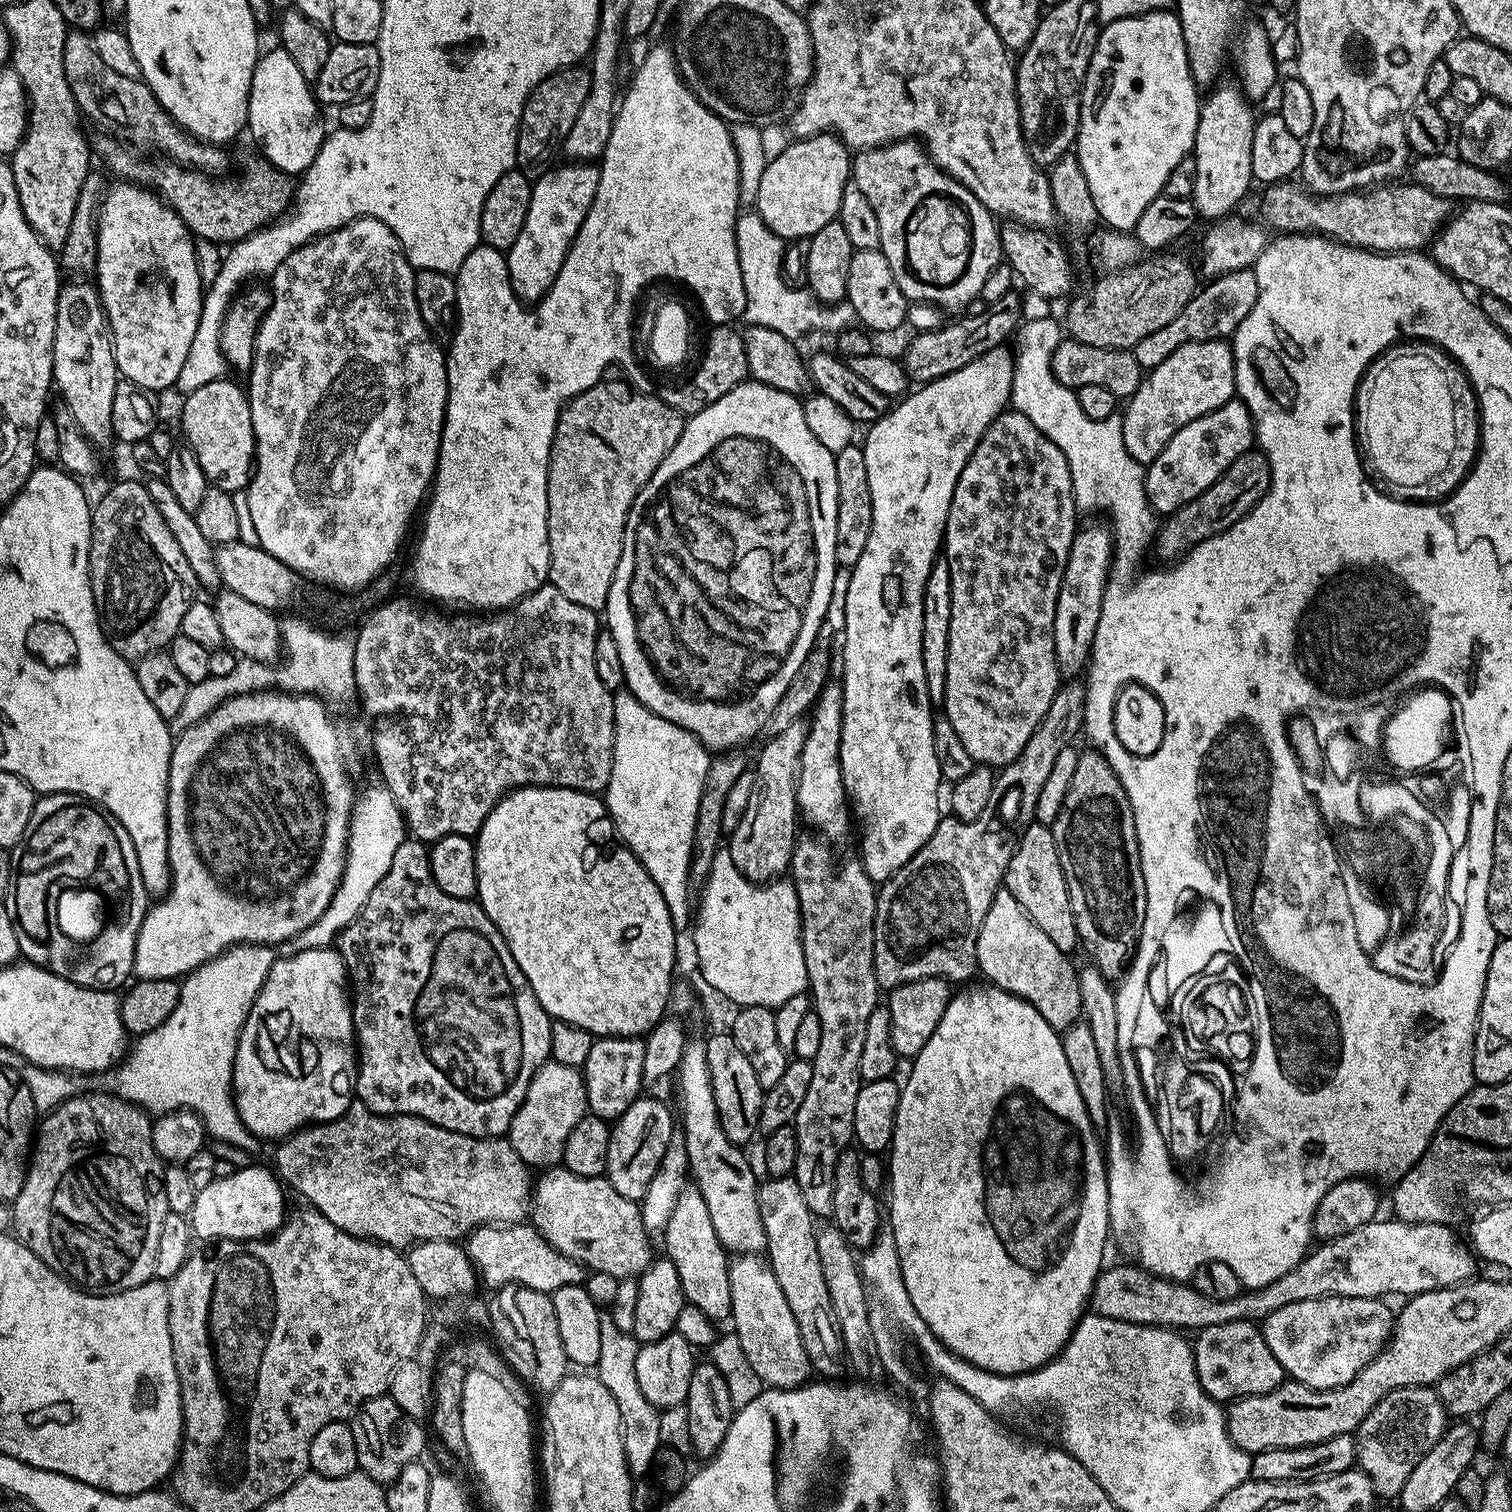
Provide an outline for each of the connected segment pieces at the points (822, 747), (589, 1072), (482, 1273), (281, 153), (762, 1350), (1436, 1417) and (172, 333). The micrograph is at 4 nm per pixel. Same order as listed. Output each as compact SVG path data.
M826 683L810 712L808 737L800 755L800 774L796 785L796 803L803 823L805 820L806 823L821 828L824 831L823 839L833 845L842 843L847 838L848 831L851 828L853 831L854 828L854 816L846 803L842 770L840 769L843 713L843 687L839 683Z
M605 1036L593 1039L590 1054L582 1069L591 1115L614 1122L641 1095L645 1041L630 1036Z
M528 1222L477 1228L467 1237L466 1251L478 1270L479 1279L483 1283L485 1280L492 1290L499 1290L506 1284L521 1284L523 1288L555 1294L562 1286L583 1285L586 1280L584 1265L554 1250L554 1246Z
M282 46L263 53L254 70L248 103L247 131L264 147L263 159L280 172L296 178L308 171L318 158L318 150L326 135L320 121L321 105L318 103L310 81L302 78L302 70Z
M740 1254L729 1263L730 1298L735 1336L741 1342L746 1358L764 1386L768 1388L801 1388L813 1375L812 1363L802 1346L802 1334L794 1313L786 1303L786 1294L774 1278L772 1266L758 1254Z
M1432 1386L1399 1388L1370 1414L1356 1429L1356 1464L1359 1471L1365 1472L1379 1499L1395 1499L1410 1478L1411 1471L1418 1466L1423 1456L1442 1439L1449 1427L1450 1417L1440 1400L1440 1393Z
M116 182L100 201L96 217L94 283L108 320L117 373L149 394L157 394L163 388L171 389L182 370L182 362L186 362L190 341L198 330L206 288L200 278L196 240L192 233L173 208L143 184Z

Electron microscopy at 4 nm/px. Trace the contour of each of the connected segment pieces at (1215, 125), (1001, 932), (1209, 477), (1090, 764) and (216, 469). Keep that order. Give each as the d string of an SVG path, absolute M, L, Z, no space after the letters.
M1235 83L1213 87L1209 96L1203 97L1198 118L1198 130L1192 143L1198 178L1194 178L1194 190L1190 197L1196 211L1208 222L1225 219L1235 213L1240 199L1254 184L1250 152L1254 146L1254 130L1257 113L1252 113L1253 105Z
M1001 887L986 910L982 930L978 930L976 966L979 975L985 976L989 985L1022 998L1050 1026L1063 1030L1077 1023L1083 1013L1082 990L1078 984L1078 968L1072 965L1069 953L1058 950L1042 930L1032 927L1032 920L1022 910L1018 898L1010 890Z
M1233 398L1218 410L1202 418L1194 418L1194 422L1182 426L1182 430L1170 438L1162 454L1147 465L1144 489L1148 495L1149 509L1156 514L1171 514L1191 500L1196 500L1207 488L1214 486L1216 479L1232 465L1234 458L1249 452L1255 438L1256 426L1252 415L1239 398Z
M1095 750L1087 751L1080 752L1078 770L1074 770L1074 782L1070 782L1066 802L1050 827L1058 846L1062 874L1066 874L1070 906L1074 910L1083 951L1092 955L1091 963L1107 980L1116 982L1128 971L1132 957L1136 955L1142 922L1146 922L1146 882L1142 878L1138 834L1128 792L1103 754Z
M231 378L215 380L198 390L187 393L183 397L184 405L180 408L180 428L184 431L183 443L194 450L194 458L198 458L198 466L202 466L202 474L215 487L227 492L242 492L247 489L249 479L254 471L256 458L256 439L254 438L254 422L250 418L250 402L248 393L240 388Z

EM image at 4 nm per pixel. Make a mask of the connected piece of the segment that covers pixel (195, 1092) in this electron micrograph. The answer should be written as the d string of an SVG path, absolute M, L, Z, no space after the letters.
M238 944L221 952L212 960L207 960L200 968L189 972L180 984L178 1006L174 1014L154 1030L150 1030L135 1041L136 1045L127 1049L126 1055L118 1067L111 1073L112 1088L115 1095L131 1104L138 1104L149 1114L163 1114L187 1110L195 1112L204 1124L209 1137L221 1140L240 1152L256 1152L262 1147L259 1136L255 1136L242 1122L236 1109L234 1089L232 1087L232 1067L236 1061L236 1047L240 1041L240 1032L248 1017L248 1011L260 987L266 982L268 971L277 960L275 947L266 944Z

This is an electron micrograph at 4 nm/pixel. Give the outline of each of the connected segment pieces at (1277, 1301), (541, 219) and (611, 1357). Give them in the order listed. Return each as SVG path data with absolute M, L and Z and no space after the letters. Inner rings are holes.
M1377 1218L1371 1220L1366 1226L1358 1226L1358 1230L1350 1230L1350 1234L1342 1234L1342 1238L1337 1240L1330 1240L1321 1243L1320 1248L1313 1247L1311 1251L1305 1255L1304 1259L1298 1262L1298 1266L1290 1272L1290 1274L1284 1275L1282 1278L1278 1278L1278 1282L1274 1282L1266 1288L1254 1288L1251 1290L1241 1291L1238 1298L1233 1300L1211 1300L1206 1298L1206 1294L1202 1294L1197 1288L1193 1288L1184 1282L1177 1282L1175 1280L1165 1280L1163 1278L1157 1278L1157 1280L1148 1280L1148 1276L1143 1272L1140 1267L1135 1263L1132 1264L1116 1264L1113 1268L1105 1267L1101 1271L1100 1275L1097 1276L1095 1286L1092 1288L1092 1295L1090 1297L1090 1308L1093 1313L1097 1316L1105 1316L1106 1318L1114 1318L1115 1320L1121 1320L1127 1324L1151 1324L1153 1326L1159 1326L1162 1328L1170 1328L1173 1330L1188 1330L1184 1328L1192 1328L1191 1330L1199 1330L1206 1326L1218 1326L1222 1322L1234 1322L1235 1320L1250 1320L1253 1322L1263 1322L1270 1314L1274 1314L1274 1310L1282 1310L1282 1306L1290 1306L1290 1302L1306 1302L1307 1300L1317 1300L1323 1296L1349 1296L1350 1298L1389 1298L1388 1296L1404 1296L1403 1298L1411 1298L1422 1294L1423 1292L1432 1292L1436 1288L1454 1288L1458 1284L1469 1283L1477 1275L1476 1264L1478 1265L1477 1257L1474 1255L1471 1247L1467 1243L1464 1244L1447 1228L1447 1223L1441 1222L1438 1224L1407 1224L1401 1220L1395 1218L1389 1218L1389 1220L1383 1220L1383 1218Z
M564 162L561 168L556 167L549 167L534 181L526 222L514 246L506 253L512 289L522 302L543 300L550 286L554 286L566 254L594 202L594 194L598 194L600 169L595 163Z
M608 1310L601 1311L599 1325L602 1335L602 1354L598 1354L598 1362L594 1372L600 1377L606 1390L610 1390L610 1394L614 1394L614 1402L618 1402L626 1462L633 1477L640 1478L643 1472L644 1475L651 1473L654 1454L662 1447L659 1438L661 1409L646 1402L646 1394L642 1394L642 1386L638 1386L636 1359L640 1353L641 1345L636 1337L631 1332L618 1330L617 1323L614 1322L612 1313Z

